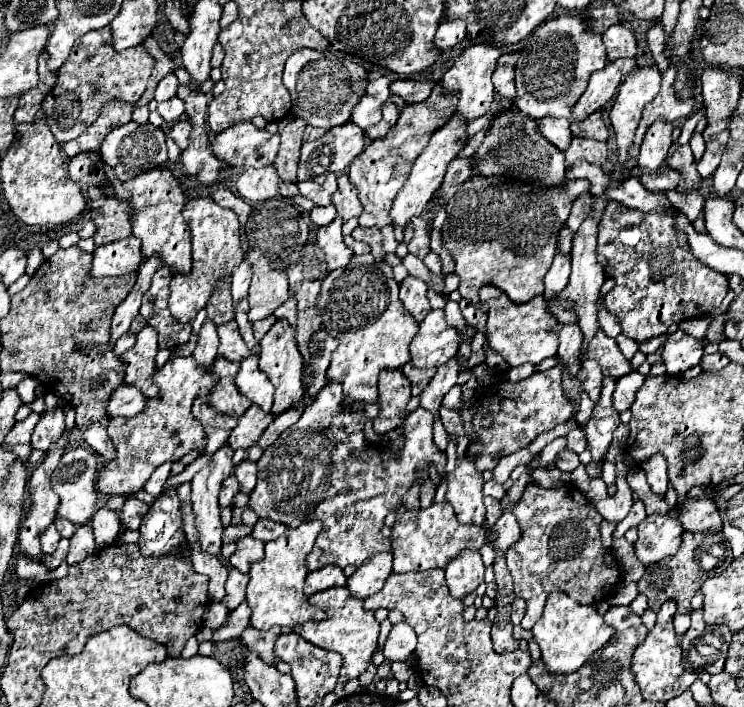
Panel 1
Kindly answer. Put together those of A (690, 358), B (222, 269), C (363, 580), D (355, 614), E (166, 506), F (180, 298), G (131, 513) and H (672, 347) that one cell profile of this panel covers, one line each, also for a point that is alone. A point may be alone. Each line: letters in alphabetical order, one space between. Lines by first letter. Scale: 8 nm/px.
A H
B F
C
D
E
G

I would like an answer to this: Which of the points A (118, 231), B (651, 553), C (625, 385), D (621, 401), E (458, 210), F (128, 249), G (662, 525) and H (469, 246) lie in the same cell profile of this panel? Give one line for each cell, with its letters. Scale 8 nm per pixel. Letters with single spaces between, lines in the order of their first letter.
A
B G
C D
E H
F

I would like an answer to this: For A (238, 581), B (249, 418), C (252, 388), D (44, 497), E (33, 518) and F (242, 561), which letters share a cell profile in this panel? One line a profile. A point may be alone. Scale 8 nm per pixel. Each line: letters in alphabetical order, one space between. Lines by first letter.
A
B
C
D E
F

